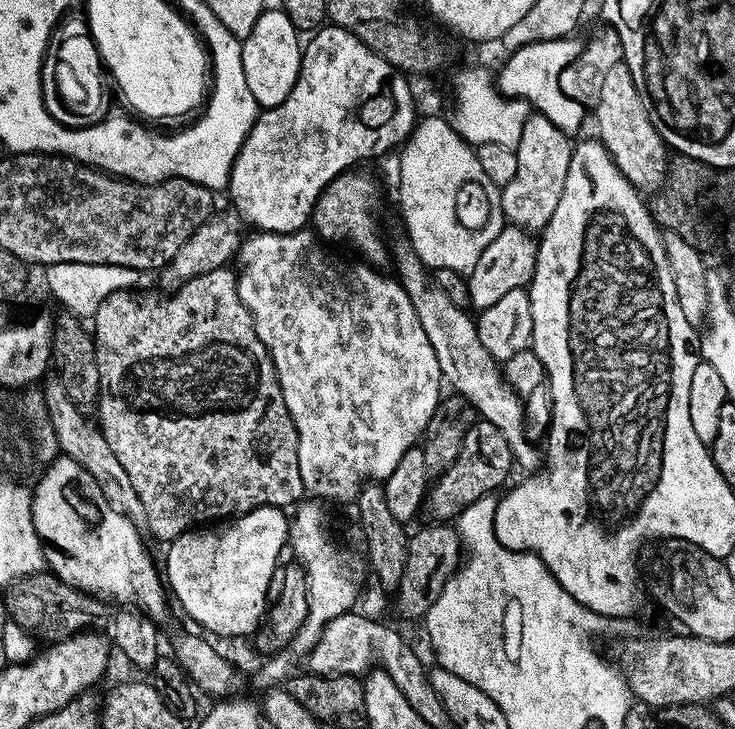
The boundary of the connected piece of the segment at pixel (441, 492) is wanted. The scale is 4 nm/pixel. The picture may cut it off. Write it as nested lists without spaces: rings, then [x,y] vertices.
[[[477,419],[462,442],[457,460],[444,473],[435,477],[434,483],[429,487],[426,512],[436,522],[455,521],[466,510],[466,506],[478,502],[478,498],[495,493],[495,488],[503,489],[509,483],[507,480],[511,472],[514,472],[514,461],[510,442],[506,442],[502,430],[498,430],[494,422]]]

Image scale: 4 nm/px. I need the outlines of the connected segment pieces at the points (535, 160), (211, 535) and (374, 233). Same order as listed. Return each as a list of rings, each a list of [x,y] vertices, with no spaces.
[[[539,114],[529,115],[526,126],[522,126],[522,138],[515,147],[518,170],[500,193],[504,219],[511,227],[534,234],[550,222],[550,214],[554,214],[558,198],[562,198],[566,170],[570,170],[574,140],[566,133],[564,128],[554,126],[550,118]]]
[[[263,504],[225,524],[228,524],[225,528],[204,526],[199,530],[189,530],[177,540],[171,541],[167,545],[168,557],[165,558],[164,564],[162,560],[162,568],[166,573],[166,582],[171,593],[173,590],[177,600],[184,607],[185,614],[194,623],[201,624],[205,633],[213,632],[208,633],[213,637],[251,637],[260,627],[268,610],[267,590],[273,574],[278,570],[280,554],[288,544],[290,518],[285,509]]]
[[[349,170],[344,172],[340,176],[336,176],[335,179],[331,180],[330,183],[320,192],[320,196],[318,198],[318,202],[315,204],[315,210],[312,211],[310,220],[315,230],[316,234],[320,236],[320,238],[326,242],[348,242],[354,249],[358,250],[363,256],[361,256],[367,263],[371,264],[373,267],[382,268],[385,267],[384,264],[389,263],[390,260],[390,250],[386,248],[385,242],[382,240],[380,236],[380,226],[378,224],[378,206],[380,204],[380,188],[377,182],[368,174],[364,174],[362,172],[356,172],[360,170]]]

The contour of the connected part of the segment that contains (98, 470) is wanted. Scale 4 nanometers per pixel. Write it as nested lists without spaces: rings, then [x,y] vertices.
[[[45,379],[42,391],[46,410],[50,414],[50,420],[54,422],[54,432],[58,434],[61,453],[69,456],[74,462],[78,462],[78,466],[82,466],[95,478],[102,486],[102,494],[108,499],[108,504],[114,506],[114,510],[118,510],[124,516],[129,516],[133,524],[143,525],[145,519],[142,502],[138,502],[138,494],[134,494],[134,486],[130,486],[130,478],[126,475],[126,470],[122,470],[122,462],[114,458],[114,450],[110,450],[103,434],[87,415],[80,413],[78,407],[74,406],[69,395],[64,391],[60,379]]]

